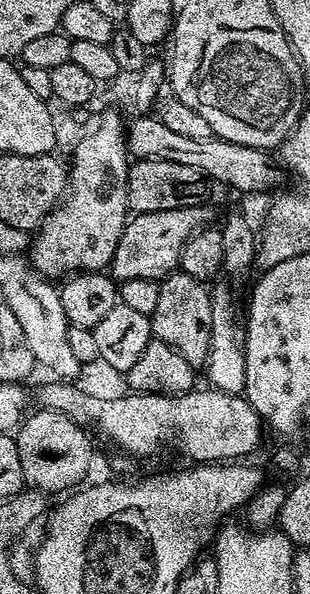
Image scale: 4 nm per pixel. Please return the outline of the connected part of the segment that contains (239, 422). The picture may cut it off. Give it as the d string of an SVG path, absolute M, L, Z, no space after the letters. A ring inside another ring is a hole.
M50 382L42 388L41 407L51 408L60 414L68 414L78 424L87 430L99 432L102 436L107 436L112 443L123 453L131 457L154 456L161 448L166 448L171 444L178 447L186 456L191 456L194 462L238 462L249 452L254 452L258 448L258 443L262 440L262 430L264 423L256 414L256 410L246 401L245 395L233 392L220 392L213 386L199 387L181 394L163 394L161 392L139 392L137 394L127 394L128 396L93 396L90 392L85 392L82 388L77 388L74 382Z

